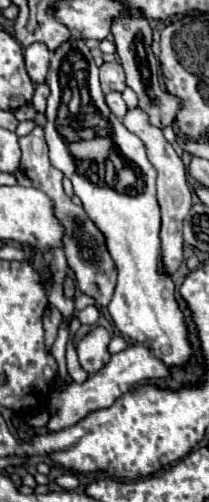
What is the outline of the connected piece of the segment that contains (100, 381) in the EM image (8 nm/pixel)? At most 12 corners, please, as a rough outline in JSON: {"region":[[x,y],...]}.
{"region":[[145,345],[49,395],[47,429],[71,427],[167,367]]}

